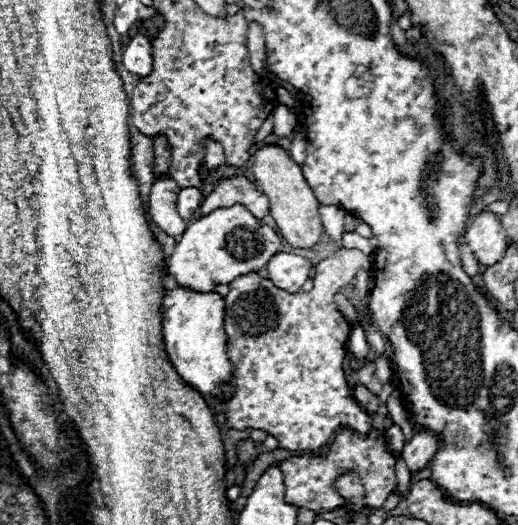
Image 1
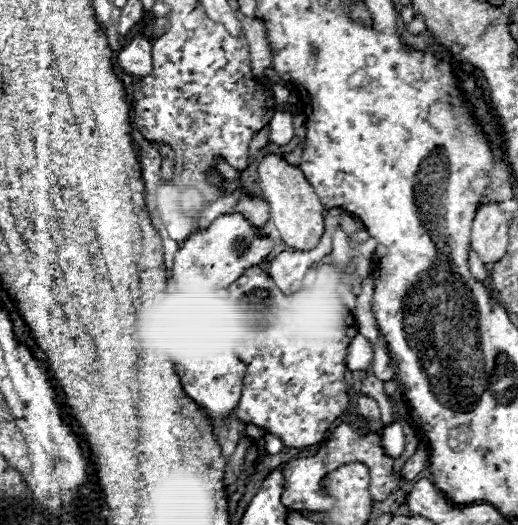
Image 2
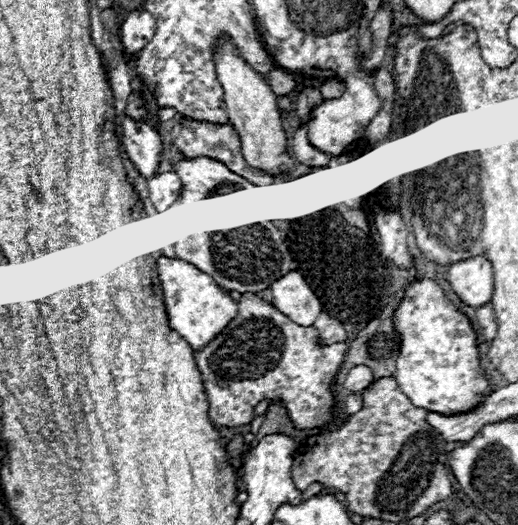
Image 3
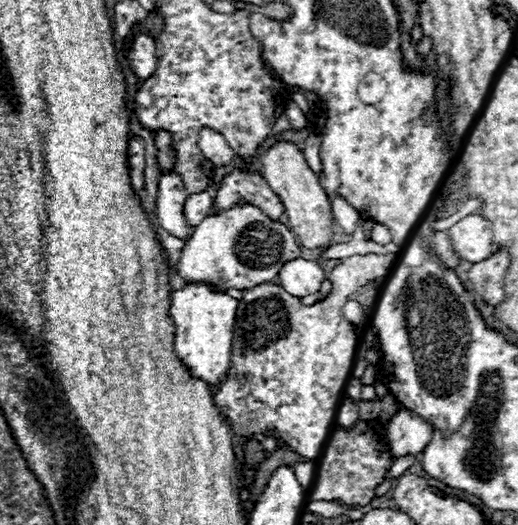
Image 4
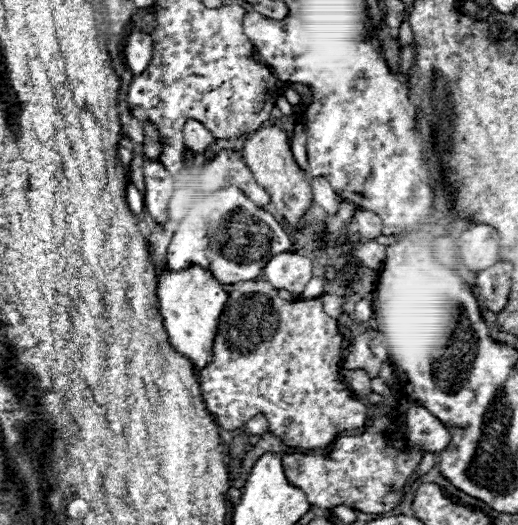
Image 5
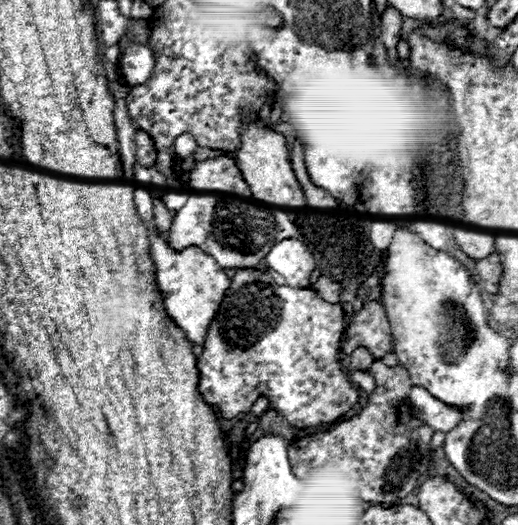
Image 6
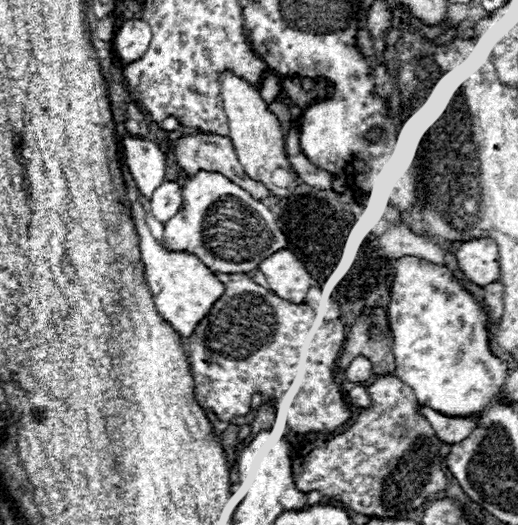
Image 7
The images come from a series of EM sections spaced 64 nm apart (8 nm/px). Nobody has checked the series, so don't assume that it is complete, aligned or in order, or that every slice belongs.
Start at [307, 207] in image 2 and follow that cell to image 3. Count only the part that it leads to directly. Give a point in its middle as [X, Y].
[260, 126]

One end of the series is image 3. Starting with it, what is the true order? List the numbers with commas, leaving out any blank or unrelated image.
3, 7, 6, 5, 4, 1, 2

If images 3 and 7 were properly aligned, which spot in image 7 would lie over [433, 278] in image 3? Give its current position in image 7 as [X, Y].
[434, 261]

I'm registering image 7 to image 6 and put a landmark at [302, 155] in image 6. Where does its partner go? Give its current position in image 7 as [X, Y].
[296, 139]

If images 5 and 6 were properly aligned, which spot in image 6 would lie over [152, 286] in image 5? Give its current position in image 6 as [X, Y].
[154, 273]

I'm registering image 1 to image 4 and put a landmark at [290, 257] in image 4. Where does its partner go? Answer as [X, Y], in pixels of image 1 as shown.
[276, 251]

